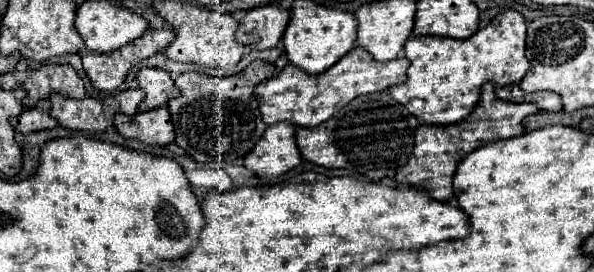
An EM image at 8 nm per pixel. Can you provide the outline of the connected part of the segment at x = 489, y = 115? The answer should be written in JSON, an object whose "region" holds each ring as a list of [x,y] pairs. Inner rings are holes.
{"region":[[[486,83],[482,87],[482,95],[478,101],[478,107],[472,111],[472,115],[460,123],[452,123],[452,125],[422,125],[416,131],[416,143],[414,143],[414,151],[412,157],[408,159],[408,165],[398,169],[396,173],[396,181],[398,183],[406,183],[412,187],[424,187],[434,199],[438,201],[452,201],[454,199],[454,173],[458,163],[472,153],[474,149],[478,149],[480,145],[488,143],[488,141],[496,141],[496,139],[508,139],[508,137],[516,137],[524,133],[524,117],[536,113],[538,107],[530,105],[530,103],[506,103],[502,99],[496,97],[494,93],[494,85]],[[508,117],[512,117],[512,129],[490,129],[494,125],[500,125],[502,121],[510,121]]]}

